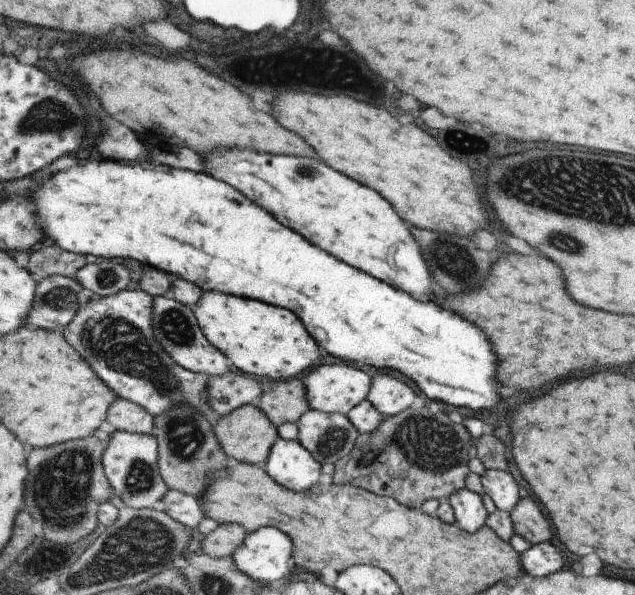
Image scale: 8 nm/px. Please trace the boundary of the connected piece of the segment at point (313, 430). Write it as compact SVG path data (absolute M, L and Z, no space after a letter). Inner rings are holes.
M312 408L295 424L299 441L320 464L336 465L338 462L342 462L355 449L361 434L359 430L356 430L356 426L352 424L352 419L348 418L348 415L328 414Z

